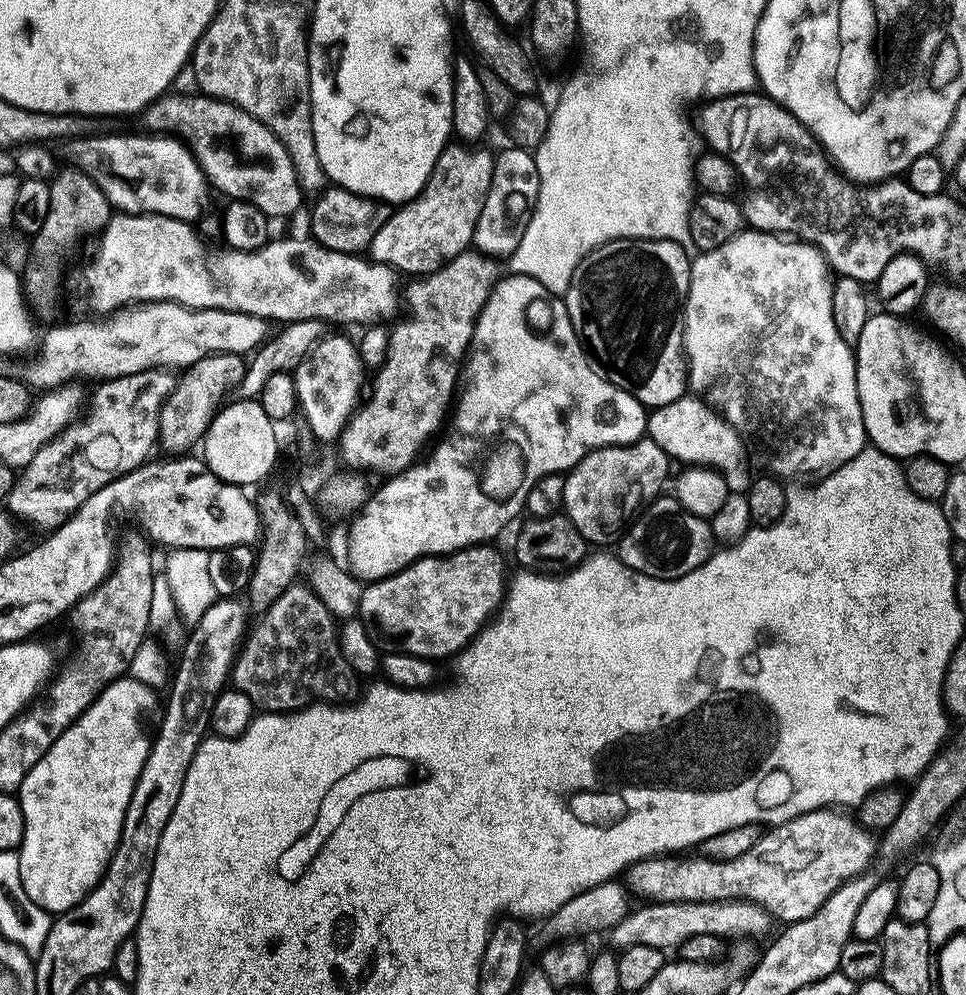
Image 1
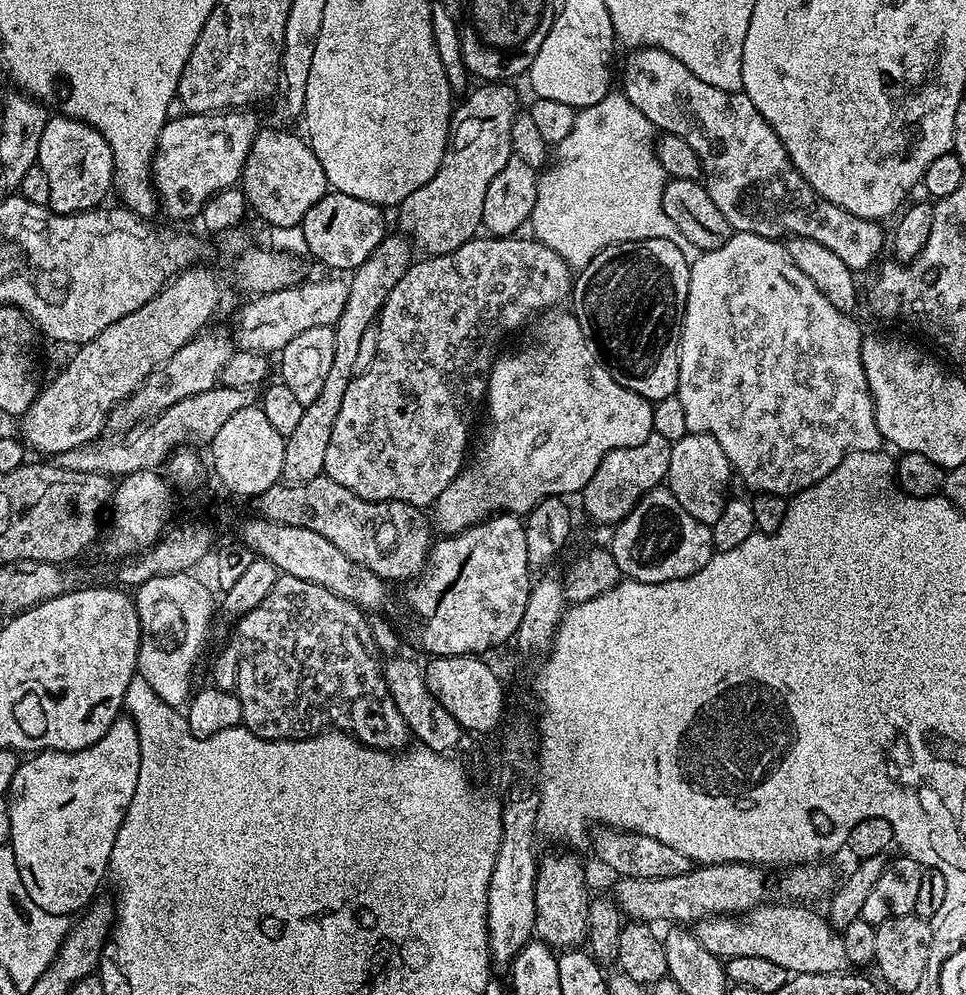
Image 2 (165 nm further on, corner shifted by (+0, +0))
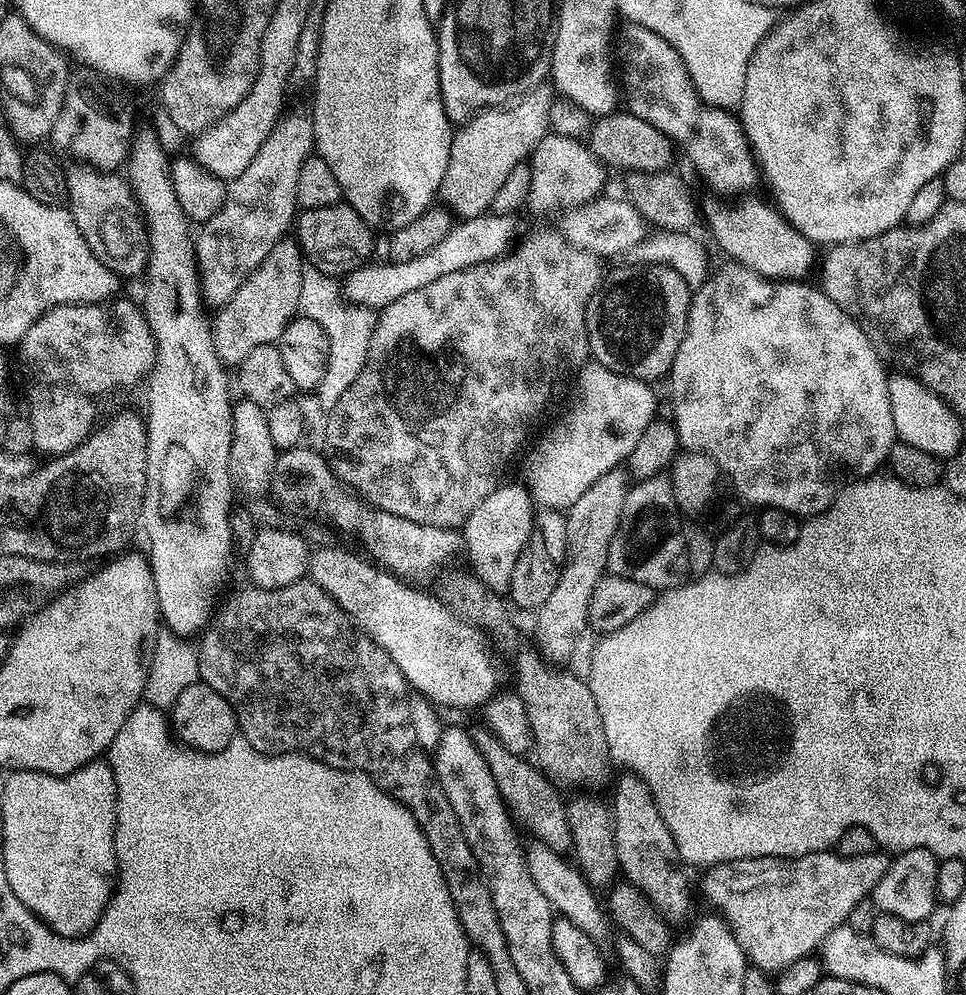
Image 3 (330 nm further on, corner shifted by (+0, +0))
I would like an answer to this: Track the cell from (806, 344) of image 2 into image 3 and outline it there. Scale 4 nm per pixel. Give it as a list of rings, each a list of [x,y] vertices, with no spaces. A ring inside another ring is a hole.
[[[739,262],[725,263],[725,268],[720,268],[711,273],[708,279],[705,280],[704,285],[701,288],[695,289],[694,295],[691,297],[688,306],[688,328],[684,332],[682,342],[678,346],[678,354],[674,358],[672,363],[672,371],[670,373],[670,381],[672,380],[672,412],[674,417],[674,423],[676,426],[676,433],[680,439],[681,445],[685,449],[704,452],[706,455],[711,456],[715,460],[719,471],[729,476],[732,479],[732,484],[736,487],[736,492],[744,500],[749,500],[750,503],[756,504],[760,508],[777,508],[778,510],[786,510],[790,514],[799,516],[801,518],[811,518],[818,515],[820,512],[824,512],[828,507],[832,505],[834,499],[834,488],[828,485],[828,464],[852,464],[852,468],[856,471],[857,477],[863,478],[873,475],[877,471],[876,468],[881,463],[882,465],[888,459],[888,452],[891,450],[893,444],[897,443],[898,437],[894,430],[894,414],[890,414],[890,398],[888,397],[888,377],[889,373],[884,372],[886,369],[885,361],[880,359],[880,356],[876,352],[876,347],[870,342],[870,338],[866,338],[866,334],[856,322],[852,320],[833,300],[827,296],[823,290],[819,287],[811,288],[811,283],[797,282],[794,280],[769,280],[767,276],[760,276],[759,273],[747,268],[746,265]]]

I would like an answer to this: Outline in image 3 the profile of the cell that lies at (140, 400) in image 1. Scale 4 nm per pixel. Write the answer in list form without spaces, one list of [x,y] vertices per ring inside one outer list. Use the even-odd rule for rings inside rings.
[[[285,238],[262,258],[262,262],[238,286],[228,303],[219,309],[220,312],[211,321],[212,341],[216,357],[225,366],[239,366],[257,346],[276,344],[282,330],[299,313],[299,294],[302,283],[304,262],[299,243],[295,239]]]

